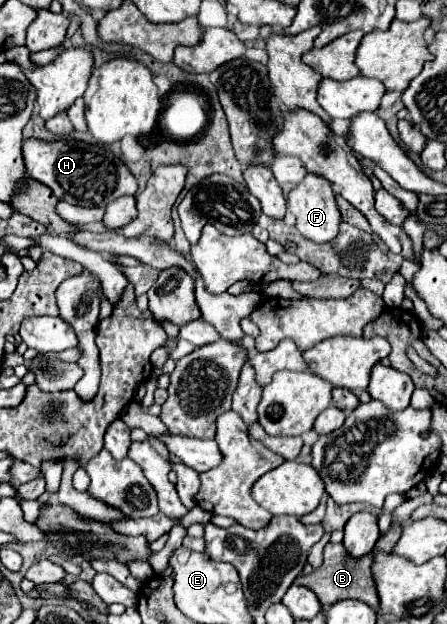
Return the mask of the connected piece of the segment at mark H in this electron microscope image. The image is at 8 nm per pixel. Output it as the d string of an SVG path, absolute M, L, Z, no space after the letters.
M30 137L22 141L22 149L28 177L50 187L60 201L80 207L106 207L110 201L138 191L138 181L130 169L102 145L90 145L84 141L78 141L76 145L74 139L40 141Z

